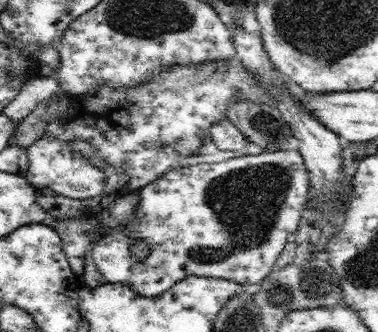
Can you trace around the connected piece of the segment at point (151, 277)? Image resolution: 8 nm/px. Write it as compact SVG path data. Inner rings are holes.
M293 150L291 152L278 152L267 153L264 151L258 156L235 156L229 158L225 162L217 162L217 164L195 164L195 166L177 167L171 169L165 174L161 174L159 178L155 178L153 182L147 184L138 190L139 204L134 214L134 219L126 229L117 229L111 231L100 239L91 248L91 255L99 272L105 277L107 283L123 283L124 285L131 286L136 294L145 296L146 298L153 298L160 296L163 292L167 292L177 282L182 281L185 277L213 277L224 278L238 282L242 285L259 284L265 277L267 277L274 269L275 262L281 254L285 244L292 238L292 233L297 230L299 226L301 214L305 210L307 203L307 196L310 186L310 174L304 164L304 159L299 151ZM133 241L147 241L151 245L148 257L142 263L137 261L135 256L130 253L130 246Z

